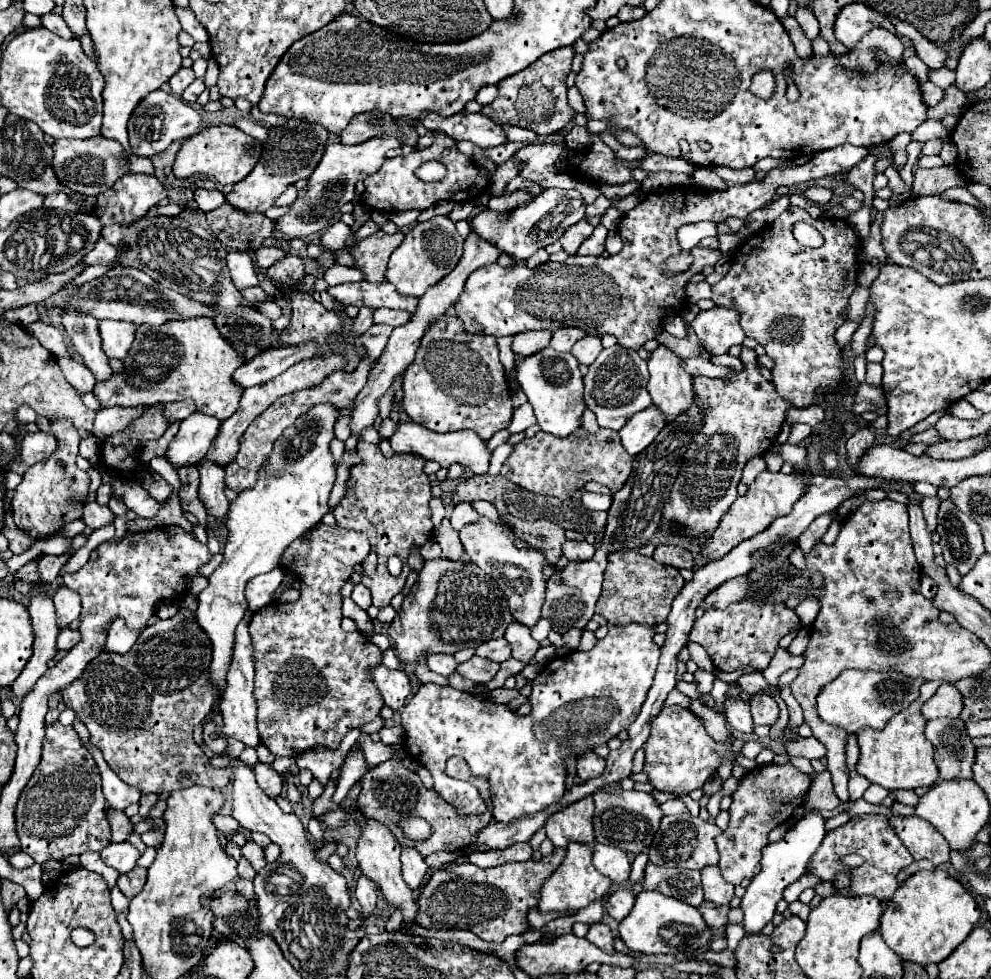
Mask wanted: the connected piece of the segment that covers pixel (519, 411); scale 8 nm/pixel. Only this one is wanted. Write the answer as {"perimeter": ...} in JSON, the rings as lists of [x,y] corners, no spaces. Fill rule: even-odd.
{"perimeter":[[[523,403],[521,407],[517,407],[513,411],[513,421],[509,425],[509,433],[521,433],[535,423],[537,423],[537,419],[533,417],[533,407],[529,403]]]}

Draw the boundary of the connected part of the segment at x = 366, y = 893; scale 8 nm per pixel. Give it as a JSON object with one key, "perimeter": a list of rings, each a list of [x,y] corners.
{"perimeter":[[[361,875],[361,879],[357,881],[355,897],[357,897],[359,905],[361,905],[361,913],[359,913],[359,919],[347,923],[347,929],[359,929],[359,927],[363,927],[365,919],[375,913],[377,899],[379,899],[379,895],[377,895],[377,885],[373,885],[373,881],[369,881],[365,875]]]}

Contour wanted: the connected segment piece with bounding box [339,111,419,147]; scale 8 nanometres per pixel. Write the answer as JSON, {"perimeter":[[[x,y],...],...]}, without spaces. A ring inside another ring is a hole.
{"perimeter":[[[367,111],[355,115],[345,131],[339,135],[341,143],[345,145],[357,145],[373,137],[397,137],[401,145],[415,145],[419,135],[401,135],[401,127],[395,123],[395,119],[389,113],[383,111]]]}

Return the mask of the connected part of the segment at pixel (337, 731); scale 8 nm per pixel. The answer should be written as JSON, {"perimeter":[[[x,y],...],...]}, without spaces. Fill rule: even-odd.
{"perimeter":[[[319,523],[317,527],[311,529],[311,533],[307,537],[299,537],[297,541],[293,541],[293,545],[289,545],[283,555],[281,555],[281,561],[279,561],[279,567],[283,563],[283,571],[287,573],[293,573],[293,575],[299,575],[299,581],[301,581],[301,597],[295,601],[295,603],[271,603],[263,609],[259,609],[257,613],[253,613],[251,617],[251,623],[249,623],[249,635],[251,635],[251,641],[253,641],[253,661],[255,661],[255,701],[257,701],[257,725],[259,725],[259,735],[261,735],[261,743],[273,753],[273,755],[279,755],[279,757],[295,757],[291,755],[297,753],[305,753],[305,751],[311,751],[311,749],[317,749],[317,747],[327,747],[327,749],[337,749],[341,739],[345,737],[345,733],[349,729],[355,729],[355,727],[363,727],[367,725],[369,721],[373,721],[377,717],[377,713],[381,711],[383,707],[383,697],[379,693],[379,689],[375,687],[373,679],[371,679],[371,669],[381,665],[381,659],[383,659],[383,653],[379,651],[377,645],[373,645],[363,633],[347,633],[341,629],[341,587],[345,585],[345,581],[349,581],[349,577],[353,575],[353,567],[355,565],[361,565],[363,559],[369,555],[369,539],[365,533],[361,531],[353,531],[353,529],[341,529],[341,527],[327,527],[325,523]]]}

